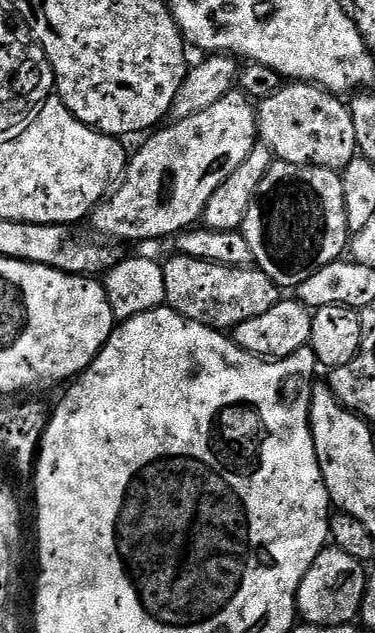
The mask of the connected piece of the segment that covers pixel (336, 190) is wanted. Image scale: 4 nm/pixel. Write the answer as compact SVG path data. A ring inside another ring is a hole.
M277 160L256 189L257 199L249 205L241 231L252 250L256 267L280 289L296 289L319 269L338 261L346 253L350 245L351 233L345 215L341 181L342 175L335 170L322 166L291 165Z

